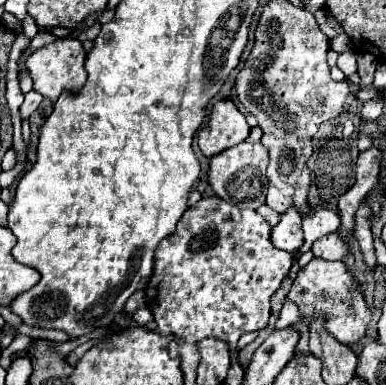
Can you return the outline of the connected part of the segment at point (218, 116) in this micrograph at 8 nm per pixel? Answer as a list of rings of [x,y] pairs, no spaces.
[[[229,98],[219,100],[211,108],[207,124],[199,132],[199,148],[207,158],[211,158],[225,148],[243,142],[249,136],[249,130],[251,128],[237,106]]]

